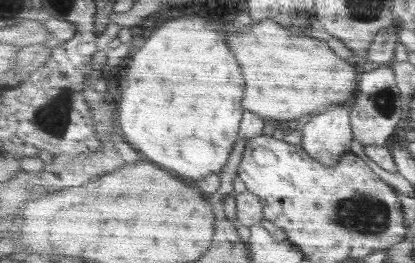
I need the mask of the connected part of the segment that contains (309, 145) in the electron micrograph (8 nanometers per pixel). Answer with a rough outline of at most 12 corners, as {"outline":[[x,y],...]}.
{"outline":[[353,101],[313,115],[302,145],[339,165],[356,139]]}

